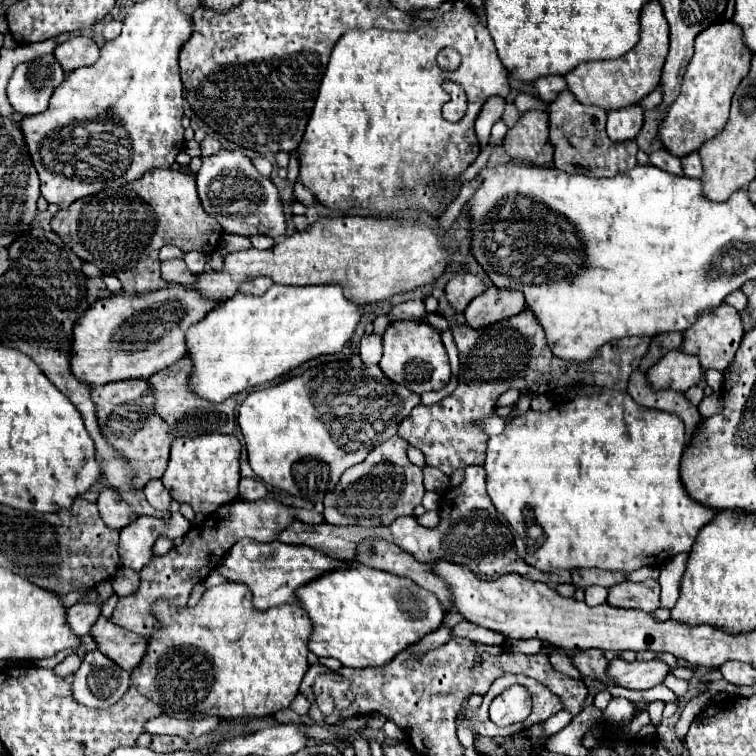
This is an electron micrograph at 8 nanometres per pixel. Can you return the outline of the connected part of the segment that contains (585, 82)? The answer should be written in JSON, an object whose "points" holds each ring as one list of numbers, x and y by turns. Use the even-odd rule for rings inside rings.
{"points":[[648,2,642,8,640,16,640,40,638,44,620,56,618,60,592,60,582,62,574,70,570,70,564,78,568,82,568,90,578,98,580,104,598,106,606,112,620,110,624,106,638,104,646,98,660,82,662,66,668,54,668,22,662,14,662,6,656,2]]}

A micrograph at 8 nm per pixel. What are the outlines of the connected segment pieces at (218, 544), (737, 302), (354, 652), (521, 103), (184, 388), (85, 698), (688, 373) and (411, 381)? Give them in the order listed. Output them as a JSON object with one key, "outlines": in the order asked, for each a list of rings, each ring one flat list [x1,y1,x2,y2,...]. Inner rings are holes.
{"outlines":[[[272,494,256,502,234,500,230,504,224,504,214,514,210,514,202,524,192,526,180,546,172,548,164,556,152,558,152,562,144,566,144,570,140,572,138,590,118,600,110,620,126,630,132,630,144,638,150,638,154,630,160,628,158,618,152,614,152,606,158,600,168,600,170,606,174,608,186,608,186,602,194,584,204,582,206,576,212,572,212,568,220,564,220,560,238,540,252,538,258,542,272,542,276,540,278,532,284,530,292,520,294,520,294,510,290,506,284,506]],[[736,290,736,292,728,294,726,302,728,302,728,304,732,304,738,312,742,312,742,310,746,308,746,304,748,304,748,298,746,298,746,294,744,294,742,290]],[[350,564,348,568,328,572,316,578,316,582,312,580,302,586,296,594,314,622,314,632,308,642,310,652,338,658,348,668,388,664,398,652,438,630,446,616,442,602,432,592,416,586,408,578,364,564]],[[520,94,520,96,516,96,514,104,516,104,516,108,518,108,520,112,526,112,526,110,532,110,532,108,542,108,542,110,546,110,546,106,548,106,548,104,540,102,538,98,530,96,530,94]],[[184,358,160,372,156,372,152,378,150,378,150,384,152,384,152,392,156,396,156,412,166,420,166,424,170,426,170,430,174,432,174,436,184,436,184,438,194,438,194,436,200,436,200,434,214,434,214,432,222,432,222,434,232,434,234,428,236,428,236,400,238,396,234,398,228,398,224,402,206,402,202,400,198,394,194,394,188,386,188,376,192,372,192,362,190,358]],[[100,650,88,652,72,678,72,696,90,708,116,704,130,688,130,672,116,666]],[[670,350,658,364,648,370,648,382,652,388,672,388,686,392,702,378,702,366,694,354,682,350]],[[396,320,390,322,384,334,384,356,380,360,382,372,396,384,406,386,416,394,428,390,440,390,450,382,448,354,442,344,442,336,434,326,424,320]]]}

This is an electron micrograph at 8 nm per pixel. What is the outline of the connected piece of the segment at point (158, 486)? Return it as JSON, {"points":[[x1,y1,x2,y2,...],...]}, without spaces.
{"points":[[152,480,152,482,148,482,148,486,144,486,144,496,146,496,146,500,156,508,156,510,168,510,168,504,170,504,170,494,168,494,168,490,164,488,164,484,162,484,162,480]]}

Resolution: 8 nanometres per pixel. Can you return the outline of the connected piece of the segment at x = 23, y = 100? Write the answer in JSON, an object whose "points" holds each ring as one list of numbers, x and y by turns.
{"points":[[52,54,16,66,8,82,8,100,22,116,36,116,48,110,54,90,62,84,64,70]]}

